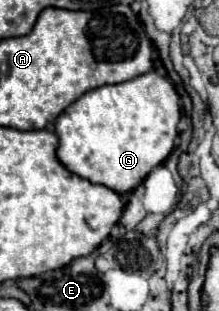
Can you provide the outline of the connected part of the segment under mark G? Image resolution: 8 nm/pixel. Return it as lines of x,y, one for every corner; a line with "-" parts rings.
146,72
128,82
106,84
94,88
70,104
54,122
54,134
58,136
56,156
76,176
102,184
118,194
126,194
144,182
144,176
160,166
174,148
180,122
180,98
174,86
158,72

